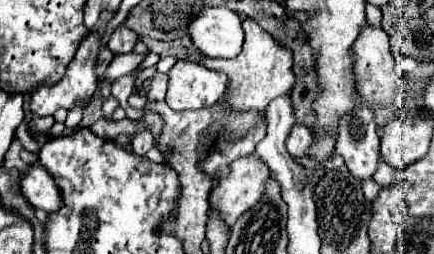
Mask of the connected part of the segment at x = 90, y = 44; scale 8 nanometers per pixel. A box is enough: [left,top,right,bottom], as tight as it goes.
[30,34,100,116]

